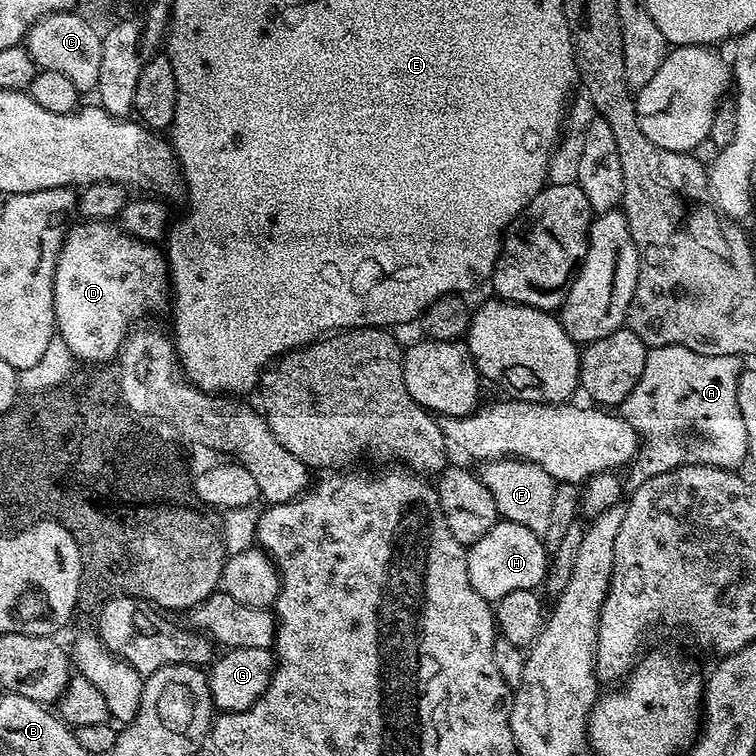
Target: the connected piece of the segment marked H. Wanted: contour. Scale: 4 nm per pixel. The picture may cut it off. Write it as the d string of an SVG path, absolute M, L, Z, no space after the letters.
M497 519L496 525L486 530L478 542L467 545L466 551L470 586L489 602L506 598L506 594L514 594L514 590L539 589L548 575L550 553L544 547L541 533L526 530L526 526L518 526L518 522Z

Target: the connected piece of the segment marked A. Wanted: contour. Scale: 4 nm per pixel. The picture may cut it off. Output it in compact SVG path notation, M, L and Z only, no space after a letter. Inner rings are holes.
M671 344L649 351L646 366L642 370L642 378L638 378L638 386L630 390L624 399L622 415L630 426L643 437L644 441L638 449L638 465L645 477L657 476L684 464L709 464L715 468L739 469L748 459L748 435L746 422L742 422L742 414L738 410L738 378L742 371L742 360L738 356L707 356L694 354L694 350L686 350L686 346ZM693 428L700 436L708 439L708 444L688 444L675 440L679 432Z

